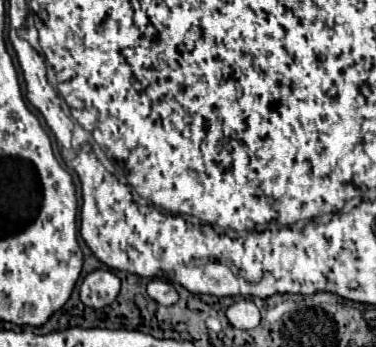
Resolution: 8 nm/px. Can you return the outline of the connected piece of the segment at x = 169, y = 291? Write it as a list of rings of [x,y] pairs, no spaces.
[[[150,280],[148,282],[148,296],[162,306],[172,306],[178,302],[176,288],[164,280]]]

